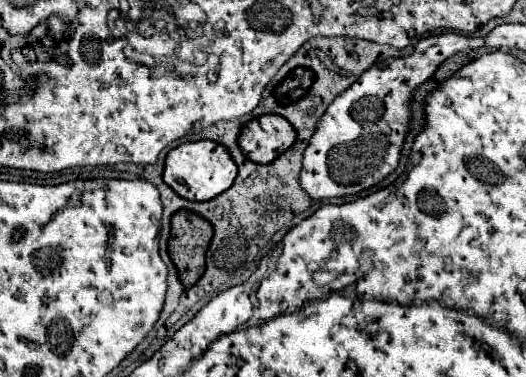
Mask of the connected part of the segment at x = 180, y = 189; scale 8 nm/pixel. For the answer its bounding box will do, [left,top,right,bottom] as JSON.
[163,141,237,201]

